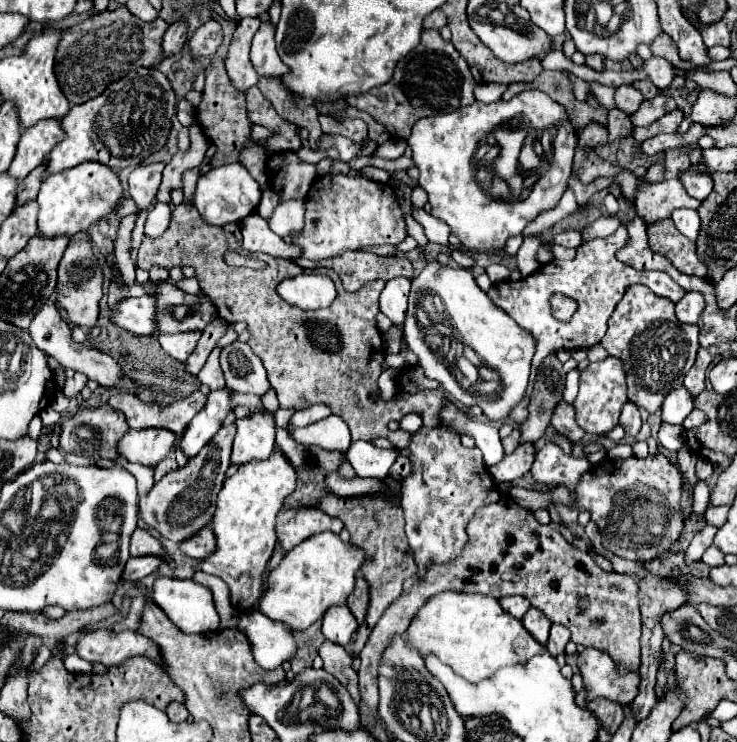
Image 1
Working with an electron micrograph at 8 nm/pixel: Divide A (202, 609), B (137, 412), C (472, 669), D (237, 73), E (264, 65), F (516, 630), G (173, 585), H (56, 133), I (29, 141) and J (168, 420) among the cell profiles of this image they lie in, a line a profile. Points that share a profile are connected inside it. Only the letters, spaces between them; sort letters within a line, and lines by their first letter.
A G
B J
C F
D
E
H I

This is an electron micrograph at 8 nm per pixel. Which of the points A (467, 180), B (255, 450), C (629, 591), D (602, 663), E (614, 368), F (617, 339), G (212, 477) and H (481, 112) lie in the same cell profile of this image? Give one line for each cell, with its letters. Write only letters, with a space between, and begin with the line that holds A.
A H
B
C
D
E
F
G

